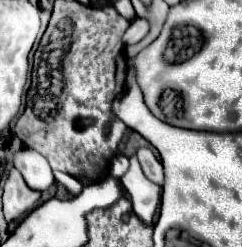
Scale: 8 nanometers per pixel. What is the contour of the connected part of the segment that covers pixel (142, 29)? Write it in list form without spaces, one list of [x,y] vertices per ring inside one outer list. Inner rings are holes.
[[[133,19],[131,25],[129,25],[129,29],[123,35],[125,45],[133,45],[133,43],[141,41],[147,35],[147,31],[149,31],[149,23],[145,19]]]

